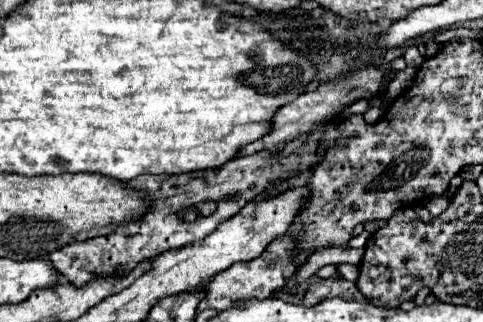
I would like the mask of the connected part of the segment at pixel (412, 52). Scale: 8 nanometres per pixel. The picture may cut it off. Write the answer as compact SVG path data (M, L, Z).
M410 46L410 48L404 52L404 60L406 60L406 64L408 64L408 66L414 66L414 64L416 64L416 66L420 68L420 66L422 66L422 62L424 62L426 58L418 52L418 48L416 48L416 46Z

